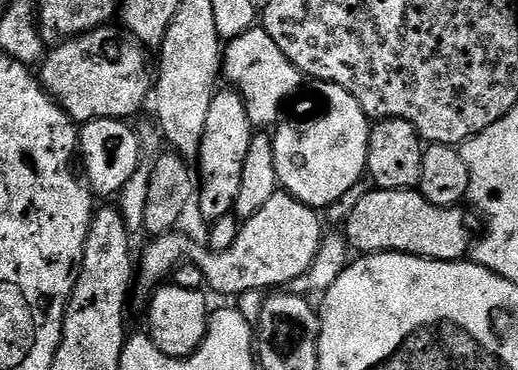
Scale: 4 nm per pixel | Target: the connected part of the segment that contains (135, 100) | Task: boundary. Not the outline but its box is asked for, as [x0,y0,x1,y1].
[37,25,153,125]

